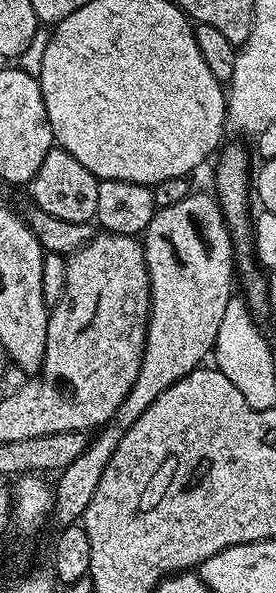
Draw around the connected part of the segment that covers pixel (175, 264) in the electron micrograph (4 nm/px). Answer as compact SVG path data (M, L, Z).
M192 192L188 197L185 197L184 200L180 200L177 204L172 204L169 208L157 209L154 213L152 220L146 226L145 231L142 236L143 243L143 254L145 256L146 270L149 273L149 284L150 284L150 314L149 320L146 326L146 338L145 338L145 348L144 356L141 358L140 372L137 373L136 381L132 388L129 389L128 396L120 404L120 408L116 410L112 418L101 427L101 430L97 433L99 434L95 439L92 438L86 446L86 450L80 454L68 466L68 468L62 470L59 473L58 484L55 483L55 499L54 499L54 512L52 515L53 521L57 521L57 525L69 526L77 523L83 514L85 514L88 504L91 503L92 496L95 495L96 487L100 484L100 479L104 474L104 468L107 467L108 461L112 458L112 454L116 452L116 448L119 447L120 440L123 439L124 433L135 423L135 420L139 419L140 416L144 414L148 406L152 404L153 400L156 400L157 396L160 396L171 386L172 383L178 382L188 375L194 369L197 369L203 362L201 362L205 356L207 356L213 351L213 346L216 338L216 333L220 330L221 317L224 316L224 311L227 308L228 300L230 297L233 297L234 290L232 290L232 274L236 272L236 256L233 252L233 242L230 238L230 231L226 226L226 221L224 221L222 216L222 210L218 206L217 199L210 195L198 194L198 192Z

